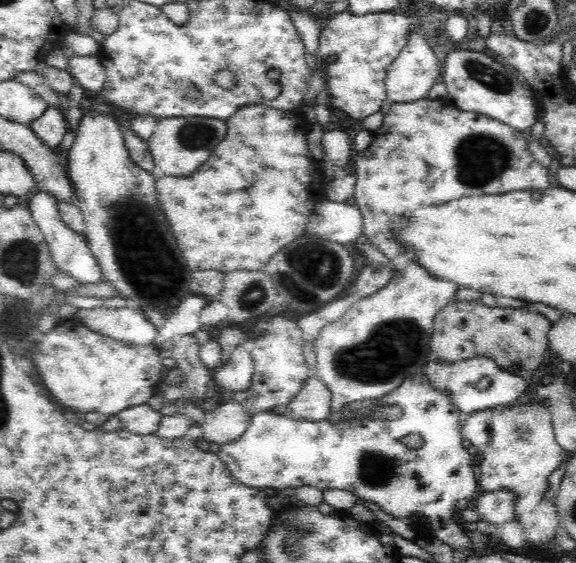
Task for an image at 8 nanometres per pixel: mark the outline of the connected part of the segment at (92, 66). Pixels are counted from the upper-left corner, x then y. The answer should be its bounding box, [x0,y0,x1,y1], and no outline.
[68,55,107,94]

